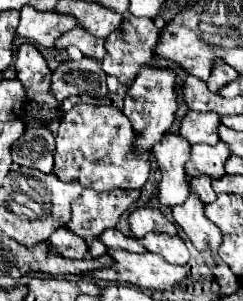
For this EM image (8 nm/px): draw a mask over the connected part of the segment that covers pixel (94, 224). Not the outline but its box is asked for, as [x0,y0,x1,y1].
[68,187,140,239]

